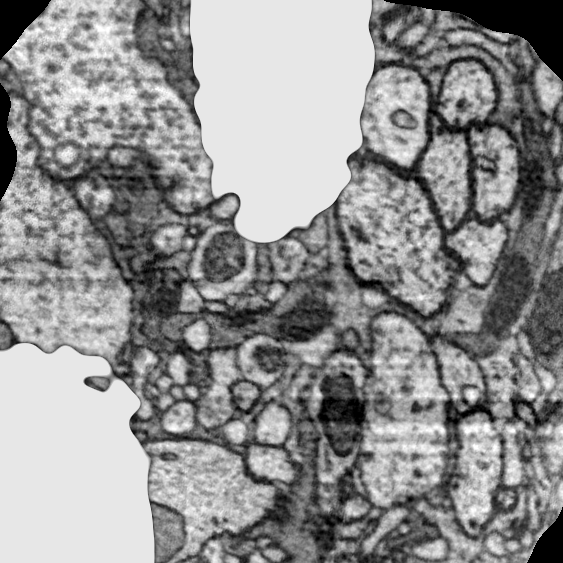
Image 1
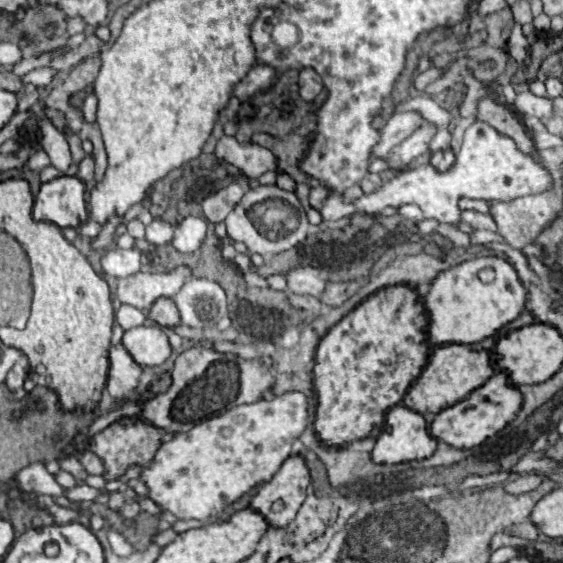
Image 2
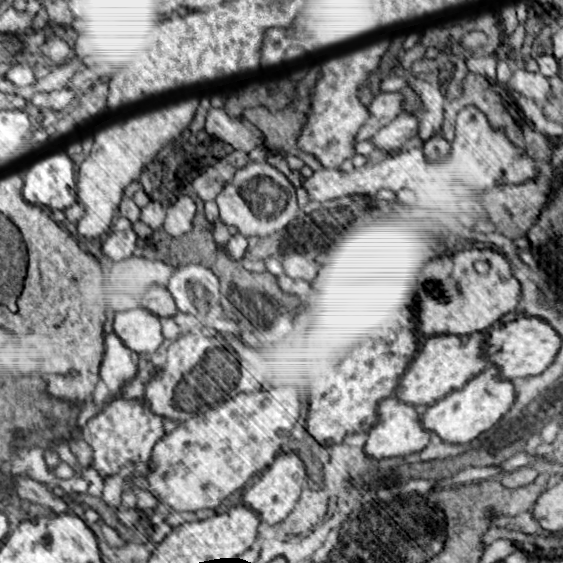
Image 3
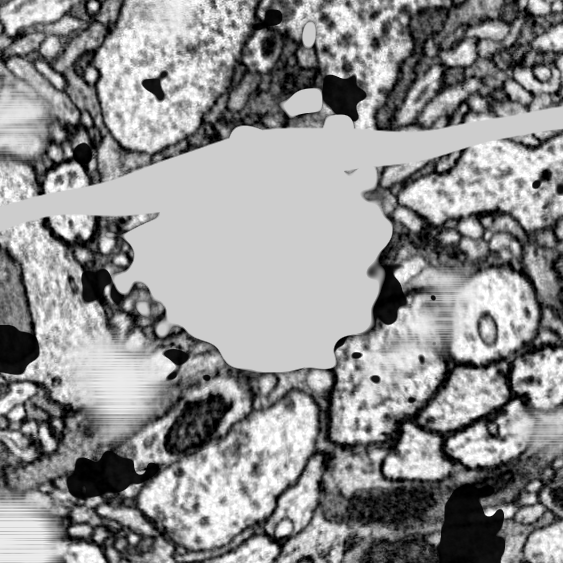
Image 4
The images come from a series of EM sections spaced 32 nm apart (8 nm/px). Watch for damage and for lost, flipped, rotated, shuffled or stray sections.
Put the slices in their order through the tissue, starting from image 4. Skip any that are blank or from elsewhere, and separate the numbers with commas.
4, 1, 2, 3

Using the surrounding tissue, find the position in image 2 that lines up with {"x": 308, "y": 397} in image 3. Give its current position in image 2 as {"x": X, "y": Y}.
{"x": 313, "y": 408}

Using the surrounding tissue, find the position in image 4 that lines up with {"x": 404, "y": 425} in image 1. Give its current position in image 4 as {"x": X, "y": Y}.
{"x": 224, "y": 491}

